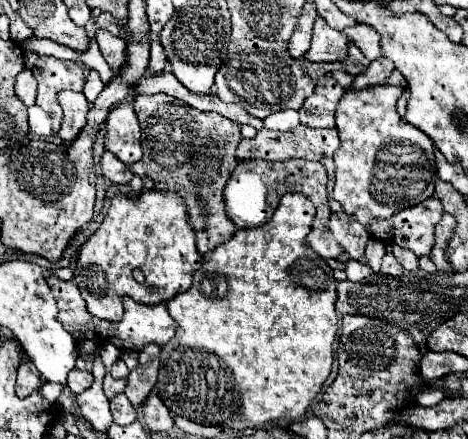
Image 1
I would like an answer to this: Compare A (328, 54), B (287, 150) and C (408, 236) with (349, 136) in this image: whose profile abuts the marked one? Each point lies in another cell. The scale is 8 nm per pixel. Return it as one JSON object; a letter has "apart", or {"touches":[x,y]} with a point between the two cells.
{"A":"apart","B":{"touches":[334,153]},"C":{"touches":[399,211]}}

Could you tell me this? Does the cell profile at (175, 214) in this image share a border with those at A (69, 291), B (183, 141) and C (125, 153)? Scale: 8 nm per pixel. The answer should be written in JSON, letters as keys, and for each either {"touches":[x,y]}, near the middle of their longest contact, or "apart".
{"A":{"touches":[122,302]},"B":{"touches":[185,210]},"C":"apart"}

